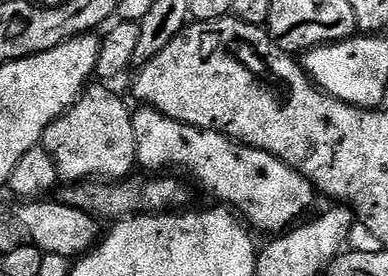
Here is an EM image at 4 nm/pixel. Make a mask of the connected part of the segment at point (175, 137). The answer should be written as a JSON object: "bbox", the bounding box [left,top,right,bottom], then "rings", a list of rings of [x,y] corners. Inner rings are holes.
{"bbox":[132,108,316,236],"rings":[[[138,108],[132,113],[132,132],[136,132],[134,157],[137,165],[141,169],[142,166],[146,169],[143,171],[181,172],[183,175],[191,174],[192,177],[199,178],[222,201],[219,203],[230,208],[239,206],[243,214],[241,217],[255,231],[256,229],[263,230],[266,236],[278,236],[291,229],[299,220],[305,219],[307,217],[305,214],[314,206],[316,191],[314,185],[304,175],[296,172],[288,164],[284,164],[284,160],[263,150],[246,146],[242,142],[235,142],[233,138],[220,135],[214,130],[198,130],[194,126],[186,126],[182,122],[164,116],[159,110]]]}

